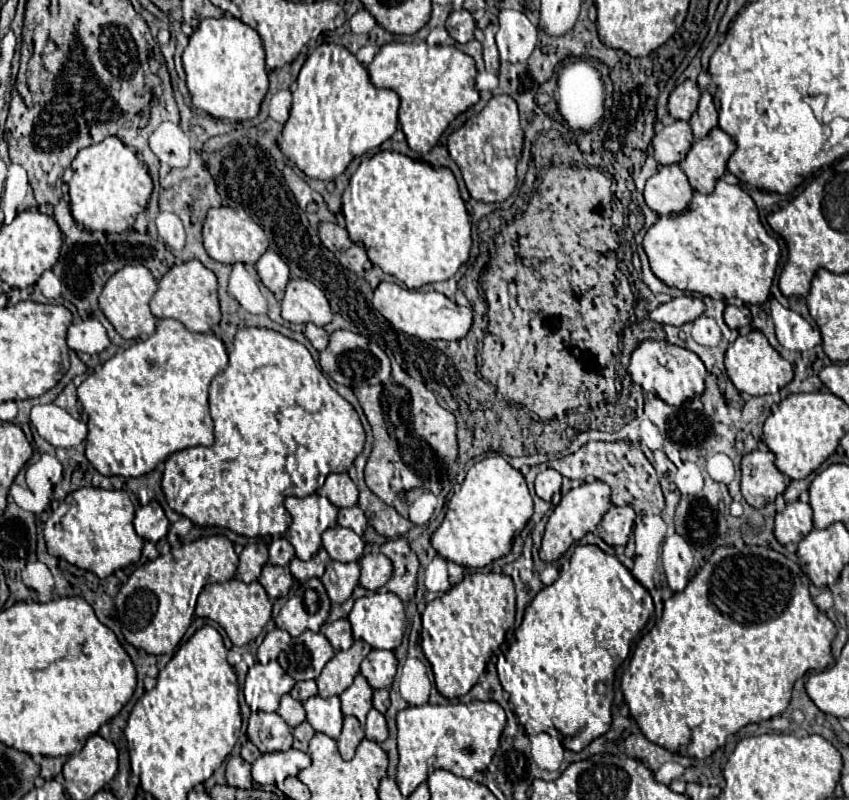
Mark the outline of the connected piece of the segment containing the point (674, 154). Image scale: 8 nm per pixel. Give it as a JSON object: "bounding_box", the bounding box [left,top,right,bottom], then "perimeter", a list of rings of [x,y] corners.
{"bounding_box":[653,120,693,164],"perimeter":[[[677,120],[665,126],[659,134],[655,134],[653,138],[655,160],[659,164],[677,164],[687,156],[691,144],[693,144],[693,132],[689,124]]]}

